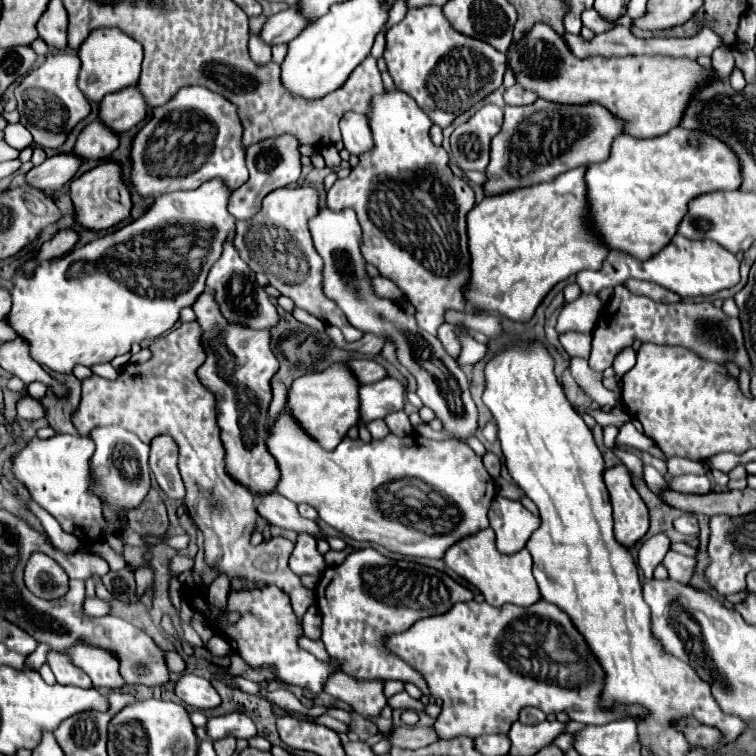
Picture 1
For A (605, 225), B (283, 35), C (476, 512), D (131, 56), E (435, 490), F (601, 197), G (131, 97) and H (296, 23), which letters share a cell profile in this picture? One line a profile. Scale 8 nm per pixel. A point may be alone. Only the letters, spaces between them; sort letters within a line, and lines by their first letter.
A F
B H
C E
D
G

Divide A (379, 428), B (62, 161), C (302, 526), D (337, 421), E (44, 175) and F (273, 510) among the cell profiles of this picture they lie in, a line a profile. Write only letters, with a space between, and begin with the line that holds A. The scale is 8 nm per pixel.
A
B E
C F
D

